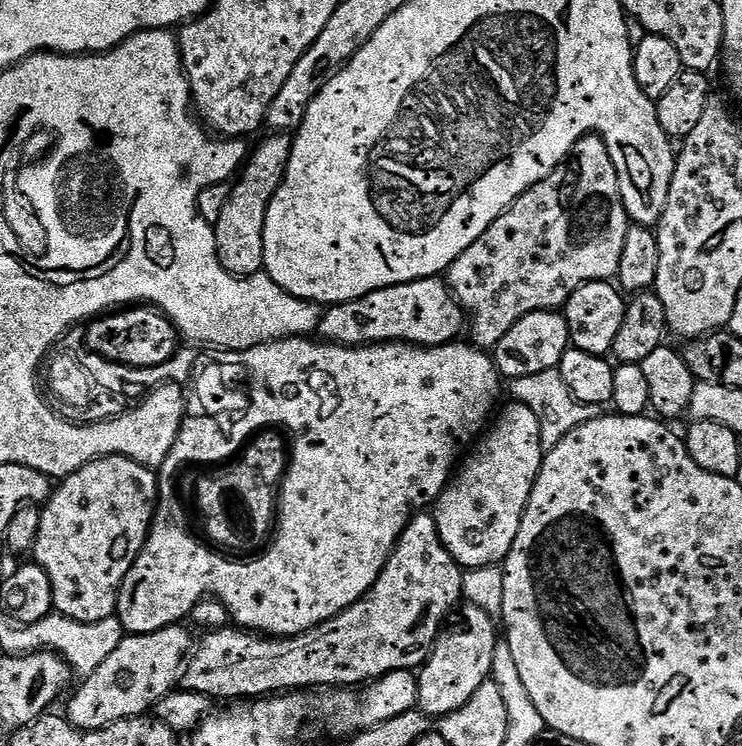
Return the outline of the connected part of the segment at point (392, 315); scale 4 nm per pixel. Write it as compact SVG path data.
M431 276L414 282L386 286L357 300L325 307L318 332L325 341L346 344L350 348L393 342L436 348L439 344L453 343L463 328L465 331L464 309L452 295L447 283Z

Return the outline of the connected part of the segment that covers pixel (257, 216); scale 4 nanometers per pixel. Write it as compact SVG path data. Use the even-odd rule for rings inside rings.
M272 132L257 148L251 149L246 163L241 167L232 184L230 202L222 210L222 218L214 226L216 234L216 256L231 276L247 278L264 272L264 231L266 210L278 186L282 186L290 162L293 137L286 132Z

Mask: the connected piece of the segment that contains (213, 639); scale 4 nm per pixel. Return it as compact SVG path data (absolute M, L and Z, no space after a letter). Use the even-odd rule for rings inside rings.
M428 510L417 511L416 515L413 516L412 521L406 526L406 530L402 530L402 534L398 538L398 542L394 546L394 550L390 554L390 558L382 570L382 574L378 578L378 582L374 582L374 586L370 586L370 590L366 590L366 594L362 594L362 598L358 598L358 602L354 602L354 606L350 606L346 610L342 610L342 614L338 614L334 618L330 618L326 622L322 622L318 626L312 627L310 630L296 636L266 637L262 634L254 633L250 630L241 629L236 626L229 626L220 631L204 632L203 635L201 635L201 640L199 637L198 647L195 651L193 651L188 661L188 666L184 670L182 687L186 690L194 690L198 694L207 696L212 700L224 698L224 701L230 702L238 699L253 700L262 698L266 695L289 692L293 690L324 690L329 686L356 686L352 684L360 684L359 686L364 686L369 682L379 680L380 677L390 674L391 672L407 672L413 667L412 652L418 651L419 648L426 647L425 649L427 649L429 645L431 645L433 641L441 635L442 629L445 627L443 624L444 619L448 616L448 611L450 611L456 603L458 603L457 605L461 603L464 595L463 578L464 572L460 567L460 563L453 558L450 554L450 550L446 550L446 546L438 534L438 522L436 521L435 515Z

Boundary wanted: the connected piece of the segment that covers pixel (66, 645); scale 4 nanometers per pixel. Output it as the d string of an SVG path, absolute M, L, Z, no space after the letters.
M53 614L42 618L33 624L13 627L11 651L16 654L25 652L54 652L68 663L77 677L83 678L94 674L114 650L118 650L120 643L124 641L125 630L120 625L117 615L106 618L102 622L78 622L69 616Z

